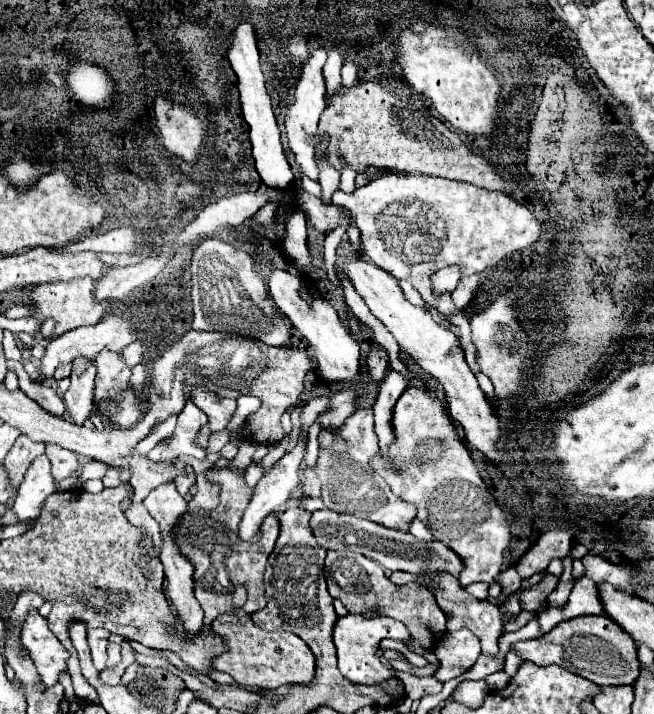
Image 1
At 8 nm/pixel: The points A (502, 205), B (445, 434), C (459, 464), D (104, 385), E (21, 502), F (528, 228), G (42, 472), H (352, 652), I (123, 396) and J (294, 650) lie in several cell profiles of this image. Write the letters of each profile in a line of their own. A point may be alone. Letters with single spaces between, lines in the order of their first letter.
A F
B C
D I
E G
H
J

